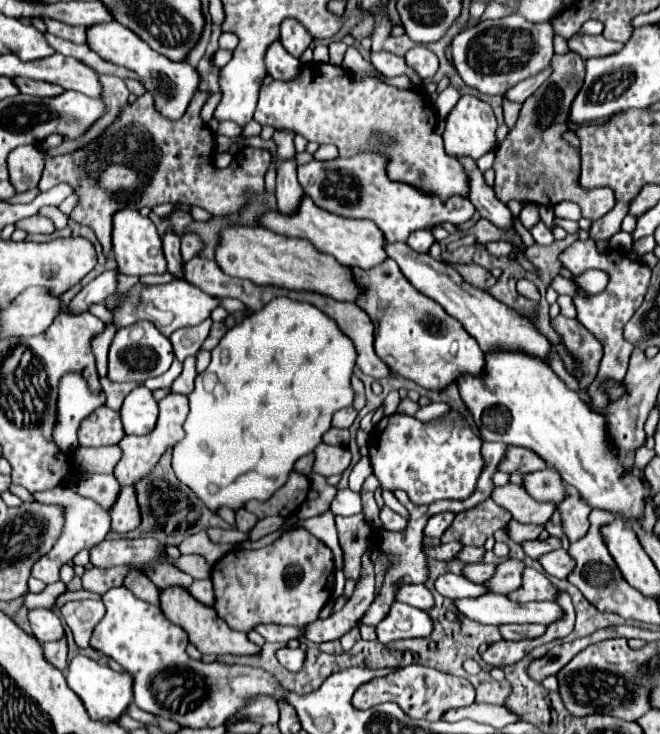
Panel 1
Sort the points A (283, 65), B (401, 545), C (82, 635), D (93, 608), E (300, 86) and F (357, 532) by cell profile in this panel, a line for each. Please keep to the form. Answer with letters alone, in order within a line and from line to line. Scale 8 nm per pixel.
A
B
C D
E
F

